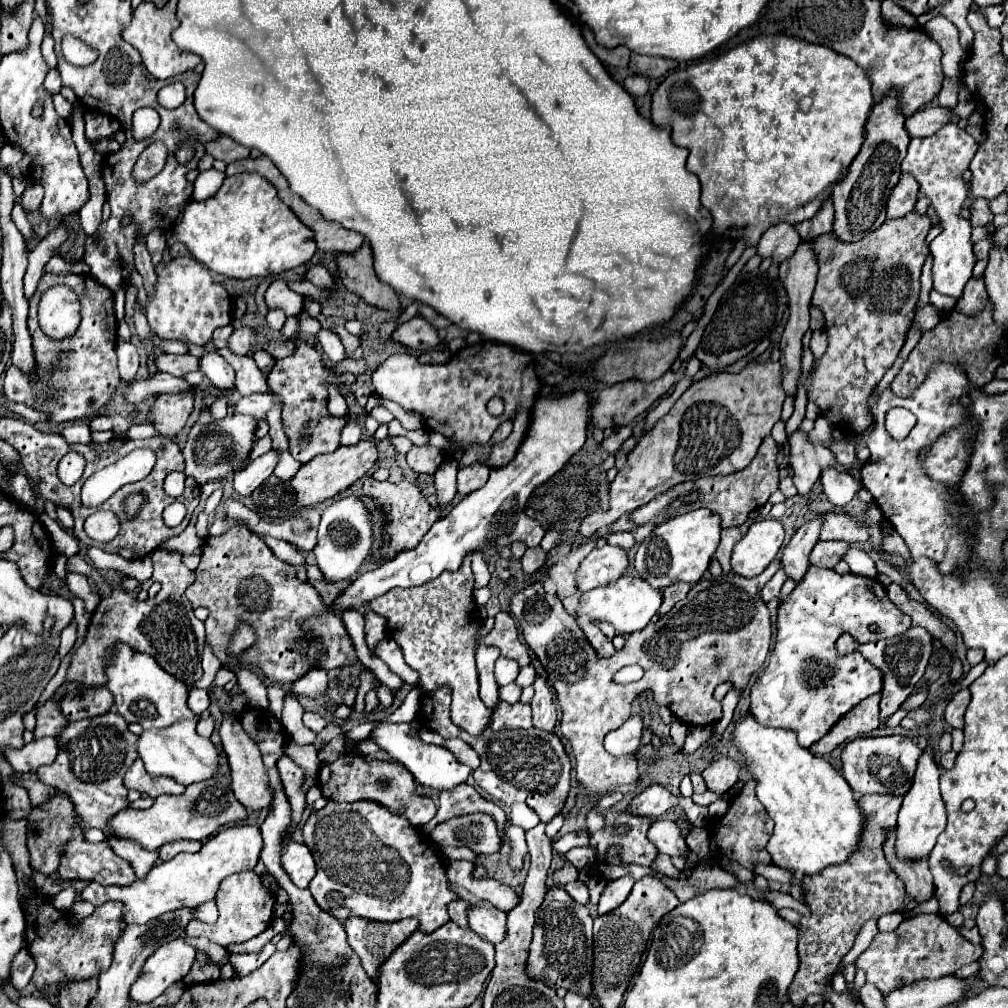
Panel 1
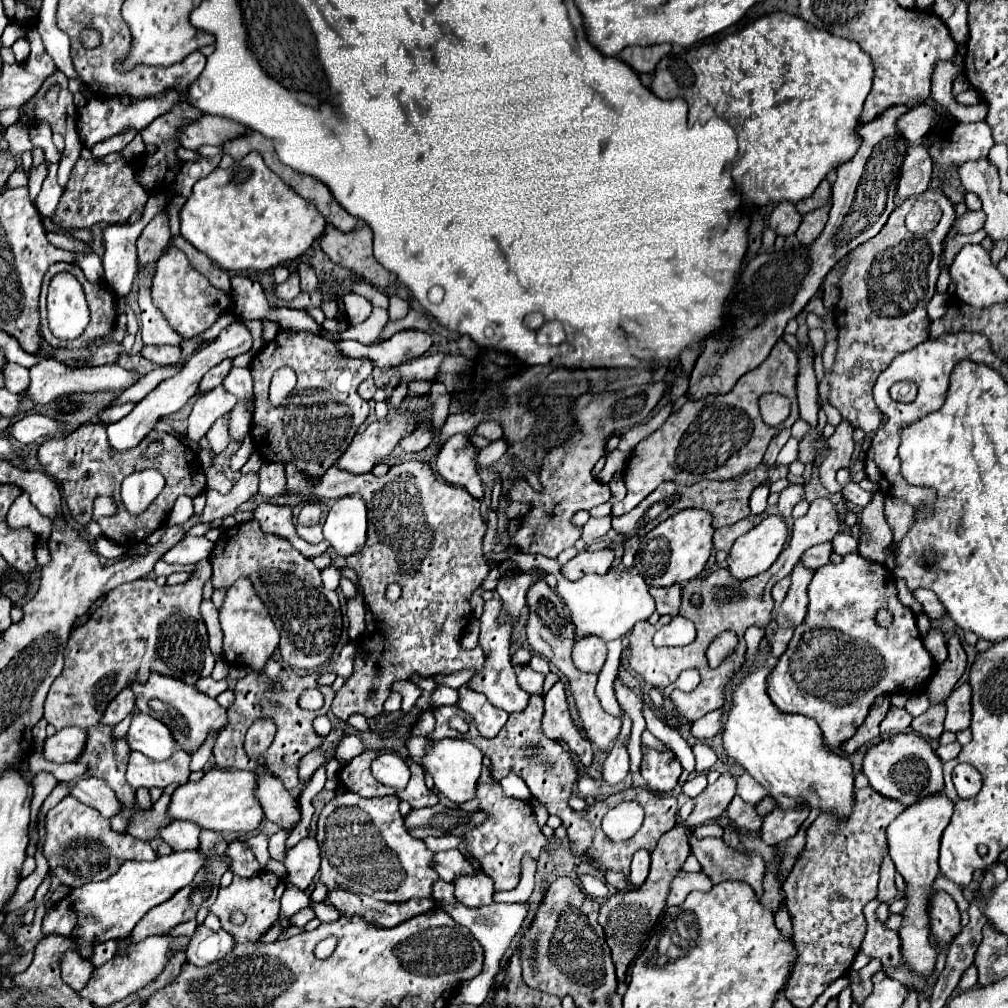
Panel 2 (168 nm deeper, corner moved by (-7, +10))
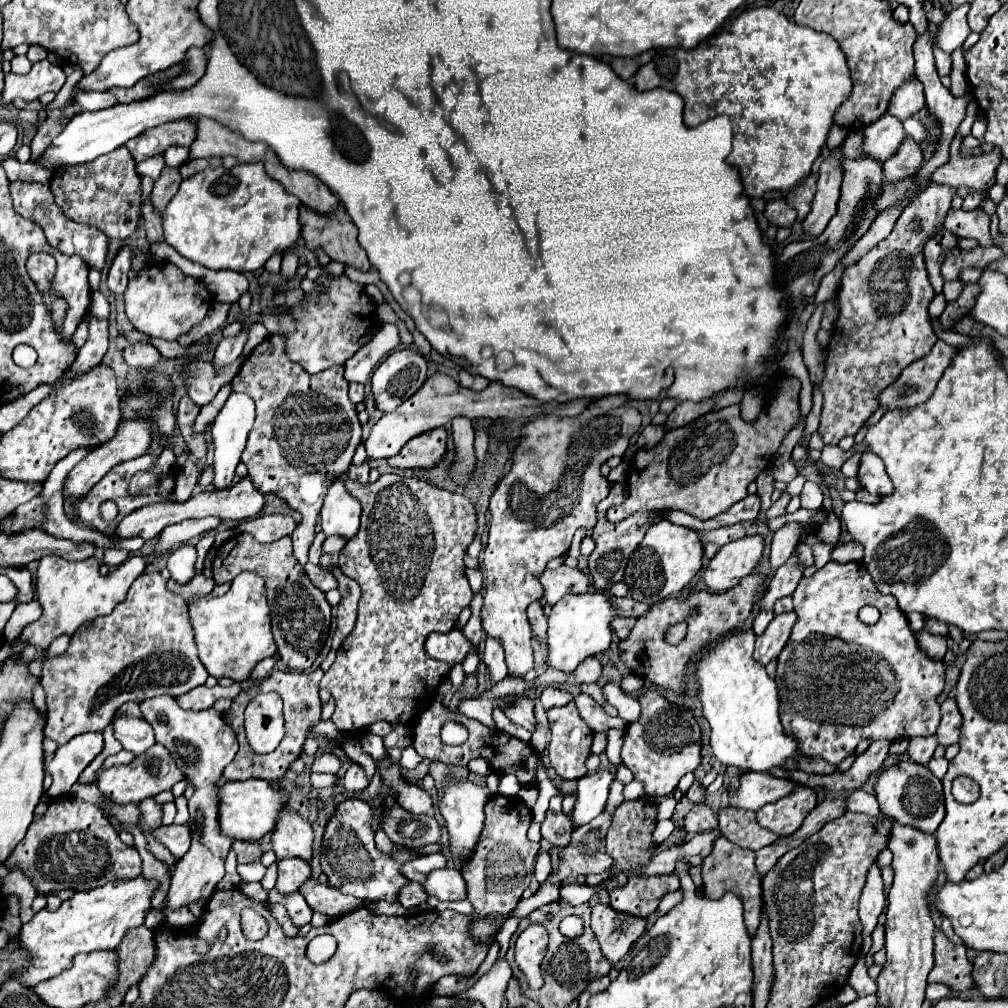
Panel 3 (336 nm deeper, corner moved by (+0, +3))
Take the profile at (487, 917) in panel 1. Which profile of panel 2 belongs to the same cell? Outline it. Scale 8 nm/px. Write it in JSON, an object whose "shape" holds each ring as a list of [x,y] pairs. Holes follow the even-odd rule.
{"shape":[[[485,873],[459,877],[455,883],[455,897],[467,907],[483,907],[493,903],[493,881]]]}

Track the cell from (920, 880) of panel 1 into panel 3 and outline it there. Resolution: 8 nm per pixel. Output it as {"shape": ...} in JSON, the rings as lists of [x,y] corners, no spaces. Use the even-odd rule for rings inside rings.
{"shape":[[[942,932],[934,936],[934,968],[928,974],[928,982],[940,982],[952,988],[958,994],[974,990],[972,980],[972,962],[968,960],[968,952],[964,946],[952,944]]]}

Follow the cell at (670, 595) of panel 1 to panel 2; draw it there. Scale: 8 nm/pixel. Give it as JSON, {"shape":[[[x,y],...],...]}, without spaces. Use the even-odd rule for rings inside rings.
{"shape":[[[681,585],[671,587],[651,587],[659,615],[677,615],[681,607]]]}

